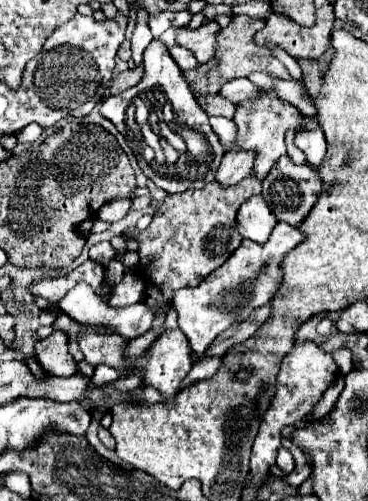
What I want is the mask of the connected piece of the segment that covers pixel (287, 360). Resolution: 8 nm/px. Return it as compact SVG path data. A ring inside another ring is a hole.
M296 341L292 351L282 359L278 377L276 377L276 393L270 399L270 407L264 413L260 431L252 445L252 457L250 457L250 469L256 477L264 477L268 469L276 463L278 449L282 447L282 429L288 425L296 425L302 419L306 419L316 403L318 397L334 383L338 375L338 365L334 363L332 355L326 353L318 343L314 341Z

